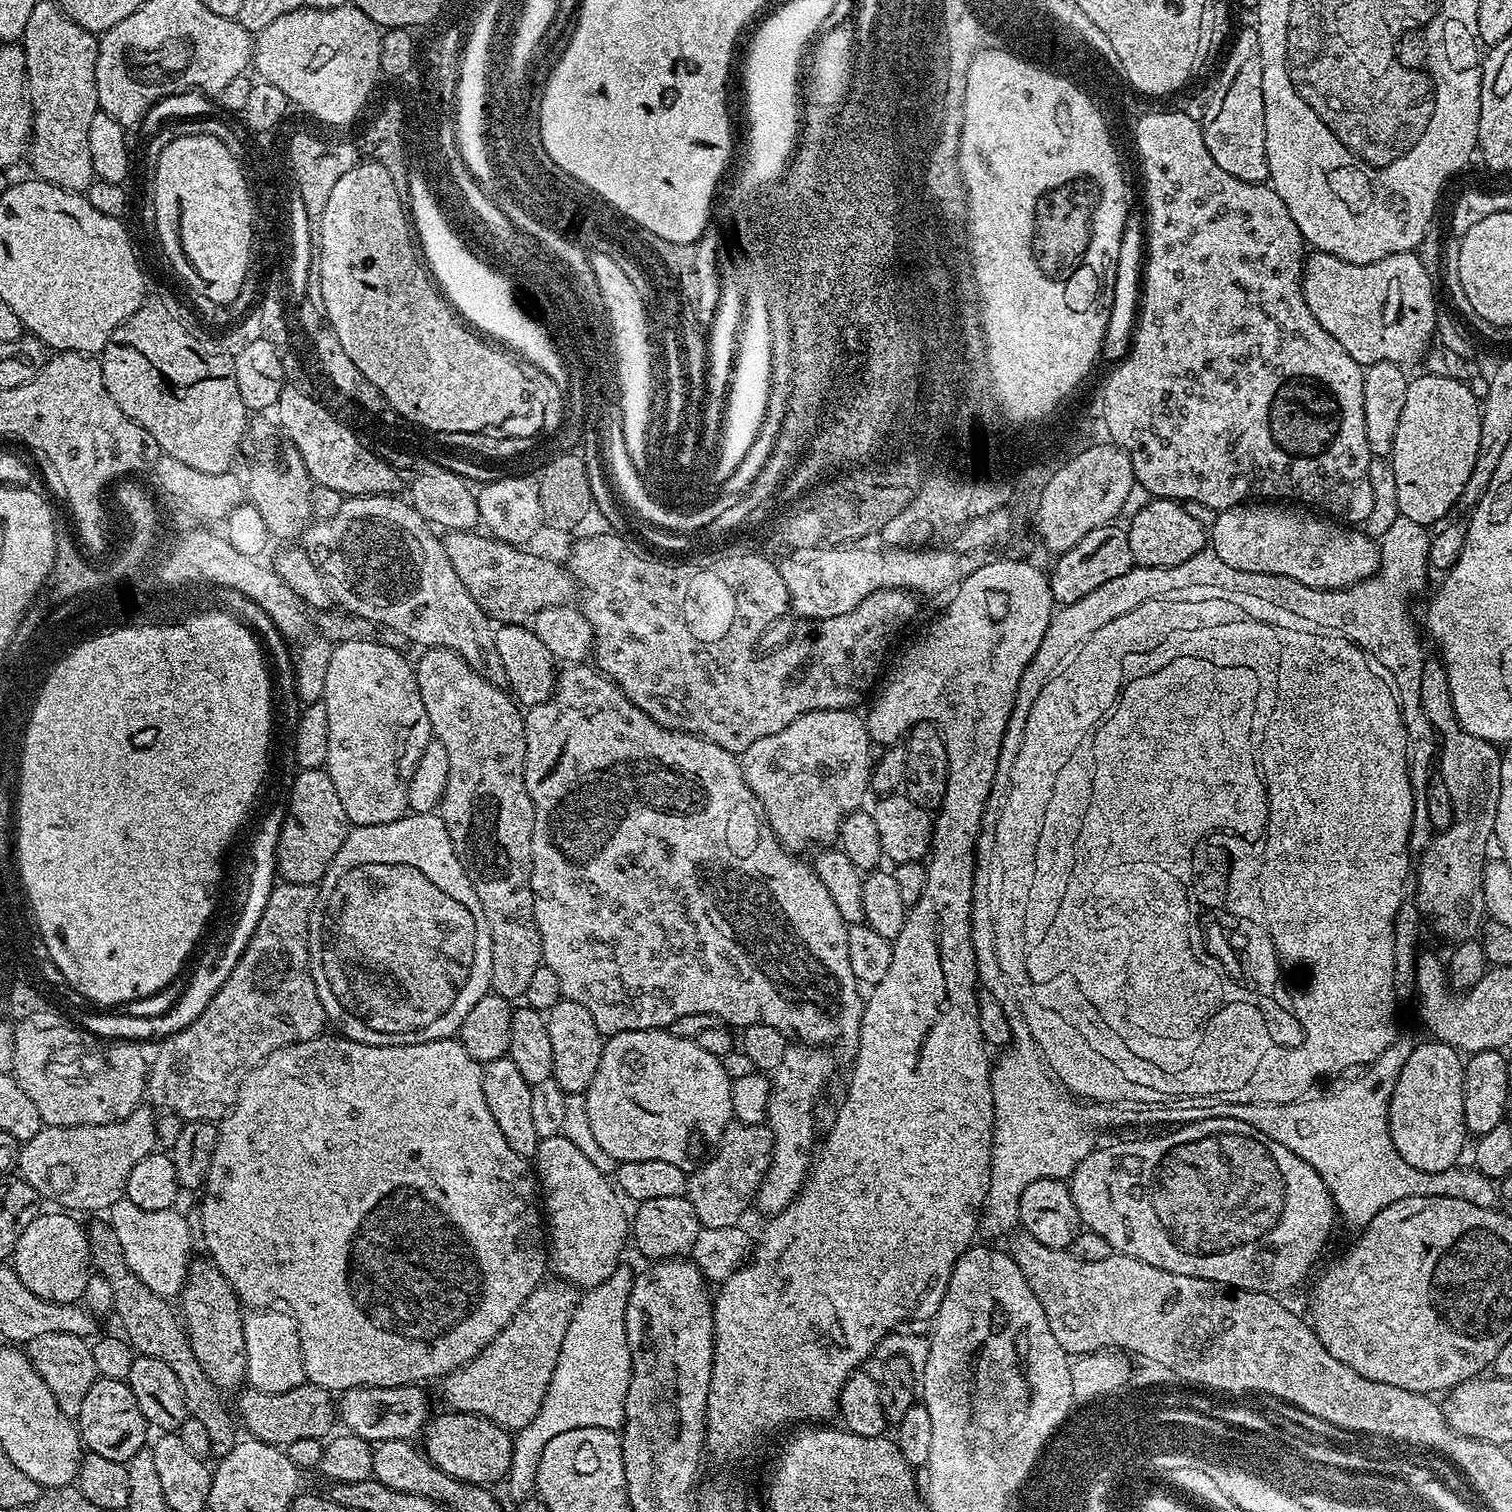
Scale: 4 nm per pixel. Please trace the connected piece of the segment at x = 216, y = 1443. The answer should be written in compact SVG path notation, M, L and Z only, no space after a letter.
M107 1219L93 1220L96 1221L92 1225L89 1223L86 1228L90 1264L99 1276L110 1282L110 1290L114 1290L112 1312L124 1327L123 1335L137 1353L166 1362L166 1366L170 1366L170 1370L178 1374L178 1383L182 1385L182 1398L186 1398L188 1415L206 1429L212 1456L219 1458L230 1454L232 1447L238 1443L233 1413L230 1408L228 1413L228 1408L224 1405L225 1395L222 1390L214 1386L214 1382L210 1382L206 1370L202 1370L202 1365L194 1358L192 1342L178 1319L177 1309L173 1305L172 1309L168 1305L171 1303L165 1297L154 1294L154 1290L150 1290L150 1286L142 1282L142 1278L133 1274L122 1254L122 1246L118 1246L118 1234L114 1234Z

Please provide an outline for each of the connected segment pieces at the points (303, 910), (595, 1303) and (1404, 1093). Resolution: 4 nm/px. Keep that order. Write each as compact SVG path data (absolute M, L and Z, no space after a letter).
M277 883L270 898L266 898L266 910L258 918L258 926L238 958L234 970L222 982L220 989L210 997L208 1005L194 1018L190 1026L178 1030L173 1036L159 1041L160 1049L150 1060L147 1099L156 1110L175 1112L185 1122L210 1120L219 1122L228 1115L232 1103L238 1098L241 1082L274 1050L282 1050L291 1044L312 1040L325 1031L324 1007L314 986L312 967L308 961L308 931L310 914L314 910L317 885Z
M618 1266L604 1282L581 1295L538 1414L513 1437L506 1485L516 1502L526 1500L535 1491L538 1461L551 1438L578 1428L617 1431L623 1427L626 1390L632 1377L625 1336L625 1304L634 1279L633 1272L624 1267Z
M1432 1038L1429 1044L1417 1043L1412 1049L1410 1058L1406 1058L1406 1066L1402 1066L1402 1074L1398 1074L1398 1082L1394 1086L1394 1094L1390 1098L1388 1111L1388 1129L1394 1142L1394 1150L1402 1154L1414 1170L1423 1172L1445 1172L1447 1168L1457 1167L1460 1155L1464 1152L1464 1136L1469 1135L1464 1124L1464 1066L1465 1061L1448 1044L1439 1044L1439 1039Z

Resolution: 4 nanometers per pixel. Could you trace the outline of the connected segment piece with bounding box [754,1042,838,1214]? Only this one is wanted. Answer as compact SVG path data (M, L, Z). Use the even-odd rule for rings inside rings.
M796 1042L790 1048L790 1062L780 1064L771 1073L772 1093L766 1123L772 1131L772 1161L754 1201L755 1207L760 1207L767 1214L784 1209L800 1193L800 1188L808 1178L814 1163L814 1149L818 1144L816 1132L820 1095L831 1082L836 1063L837 1057L829 1049L810 1048Z

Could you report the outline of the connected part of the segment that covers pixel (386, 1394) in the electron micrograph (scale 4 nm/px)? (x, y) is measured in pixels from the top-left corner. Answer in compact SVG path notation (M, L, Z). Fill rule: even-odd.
M415 1384L406 1386L362 1386L347 1388L338 1396L338 1420L345 1424L347 1431L353 1436L369 1442L383 1440L415 1441L423 1433L429 1419L428 1396L423 1387Z

